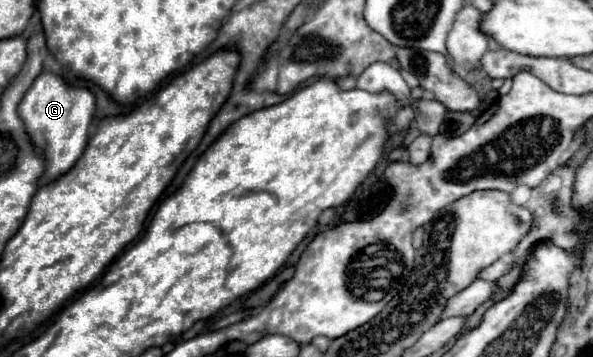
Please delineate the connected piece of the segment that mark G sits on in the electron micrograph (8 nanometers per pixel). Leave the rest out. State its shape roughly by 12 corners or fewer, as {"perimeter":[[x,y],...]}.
{"perimeter":[[40,73],[18,115],[56,181],[78,161],[94,95]]}

